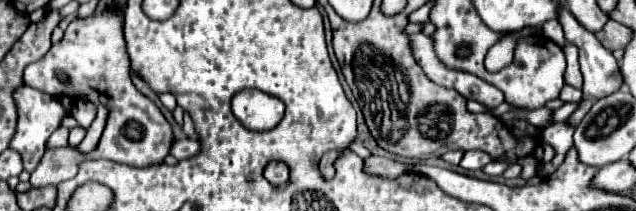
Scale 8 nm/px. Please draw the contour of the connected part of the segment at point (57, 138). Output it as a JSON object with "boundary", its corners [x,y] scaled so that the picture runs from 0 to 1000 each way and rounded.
{"boundary":[[[93,602],[82,640],[77,649],[72,701],[90,701],[107,687],[108,611],[102,602]]]}

